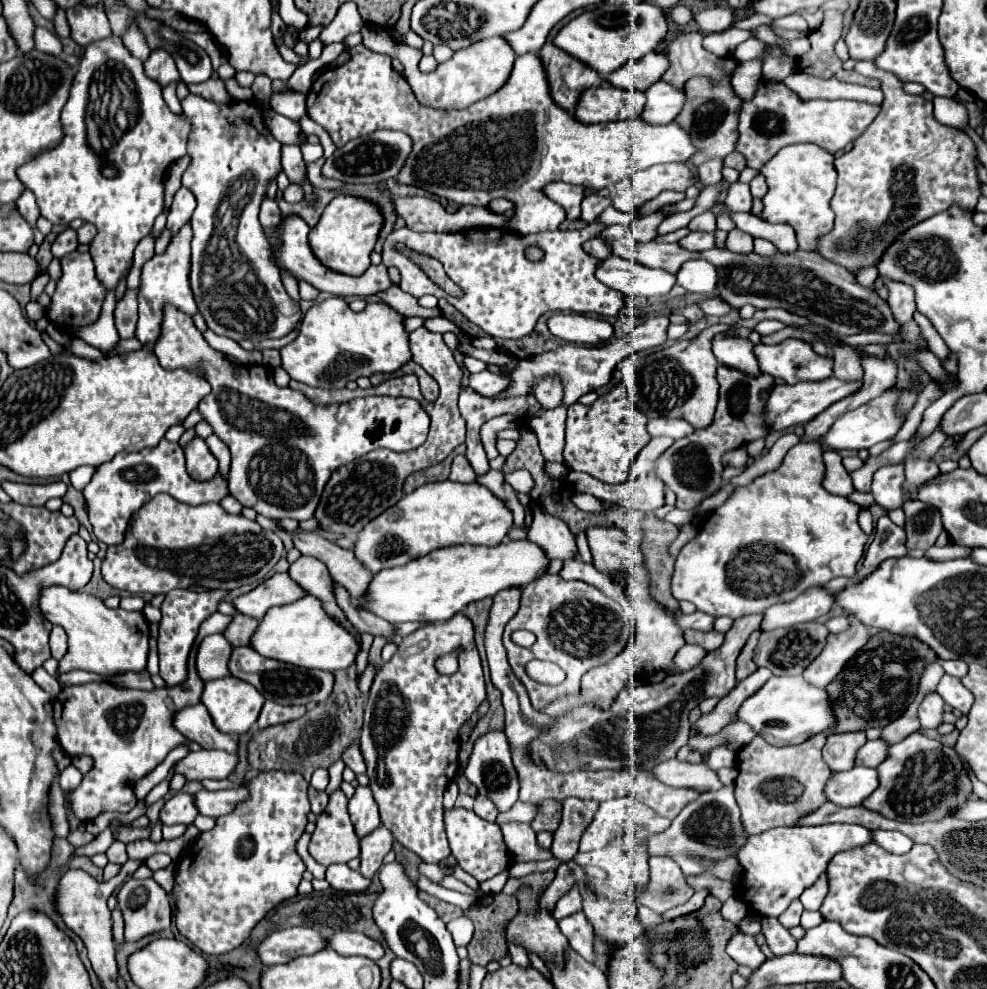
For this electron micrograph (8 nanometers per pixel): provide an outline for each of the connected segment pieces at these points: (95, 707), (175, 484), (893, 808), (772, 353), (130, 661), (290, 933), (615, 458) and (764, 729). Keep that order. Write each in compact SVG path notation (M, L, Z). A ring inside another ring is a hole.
M193 653L187 671L187 679L181 685L153 691L119 689L107 683L85 683L61 689L61 693L55 697L53 711L59 745L69 755L93 757L95 765L89 773L83 775L79 789L75 787L73 791L63 791L58 782L49 789L47 811L49 823L57 837L69 835L69 813L79 821L91 821L107 811L129 812L136 806L137 798L131 797L133 791L127 787L127 781L137 781L147 775L165 759L169 751L179 745L187 745L192 752L202 749L171 727L173 711L199 703L203 691L203 683L195 671Z
M161 439L157 447L139 453L121 453L115 455L113 461L97 467L91 483L83 489L83 495L89 503L89 521L93 525L93 535L105 545L119 545L125 539L131 515L159 493L169 493L171 497L187 505L201 505L209 501L219 503L223 497L229 495L229 489L227 479L221 473L213 477L213 483L193 481L185 469L185 455L179 443Z
M913 733L901 743L891 745L877 773L879 787L861 805L895 821L923 823L929 819L943 819L951 807L963 803L971 793L971 783L957 751L921 733Z
M787 339L779 345L755 345L759 369L793 385L799 381L823 381L833 377L833 355L817 355L809 343Z
M61 585L45 587L41 591L39 609L49 623L63 627L69 635L69 649L67 655L59 661L57 675L63 675L73 669L93 671L99 675L145 669L149 651L149 625L143 613L127 613L121 607L109 609L103 599L83 591L75 593Z
M291 927L265 937L257 947L257 955L263 965L277 965L289 963L289 959L299 955L313 955L325 947L327 943L317 931L307 927Z
M623 383L615 385L607 395L601 395L593 405L573 403L567 409L567 443L563 451L565 465L573 471L589 473L591 477L609 485L625 483L625 479L629 477L631 463L651 439L645 425L647 417L637 411L627 399L627 389Z
M773 677L773 679L769 679L757 693L753 693L749 699L743 701L743 705L737 711L737 719L751 725L757 735L765 737L767 743L783 745L783 747L803 743L809 735L819 733L819 731L827 731L833 725L833 713L829 711L829 701L827 701L825 691L805 683L801 677Z

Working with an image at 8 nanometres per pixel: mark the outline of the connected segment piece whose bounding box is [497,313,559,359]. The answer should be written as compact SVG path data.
M551 313L541 315L535 329L529 335L521 337L521 339L515 339L515 341L497 339L497 345L517 359L525 359L525 357L545 353L545 351L551 351L551 349L559 347L559 339L547 329L547 319L549 317L551 317Z

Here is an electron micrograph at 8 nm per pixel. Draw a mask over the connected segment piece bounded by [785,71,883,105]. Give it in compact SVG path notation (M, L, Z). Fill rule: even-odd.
M801 71L791 73L785 83L803 99L857 99L875 105L883 103L883 93L879 89L851 85L837 79L819 79Z

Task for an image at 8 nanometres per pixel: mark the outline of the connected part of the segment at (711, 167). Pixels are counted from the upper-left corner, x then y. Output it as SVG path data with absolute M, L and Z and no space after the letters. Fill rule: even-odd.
M709 159L699 165L697 169L697 181L704 187L715 185L722 180L723 161L721 159Z

